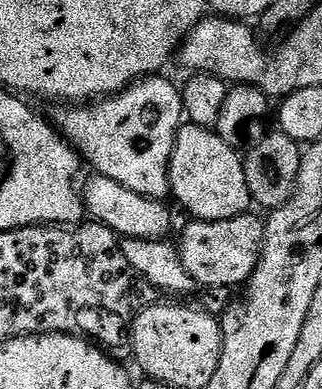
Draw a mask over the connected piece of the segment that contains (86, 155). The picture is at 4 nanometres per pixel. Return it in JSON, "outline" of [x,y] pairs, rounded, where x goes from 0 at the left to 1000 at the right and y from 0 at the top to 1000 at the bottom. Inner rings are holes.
{"outline":[[[509,190],[444,195],[357,247],[326,247],[295,262],[261,262],[245,272],[211,272],[168,306],[171,326],[189,350],[248,393],[264,424],[286,422],[289,445],[354,458],[379,468],[391,488],[416,488],[466,514],[500,514],[525,501],[522,427],[543,375],[550,332],[571,298],[571,260],[556,224],[547,226],[509,198]]]}

